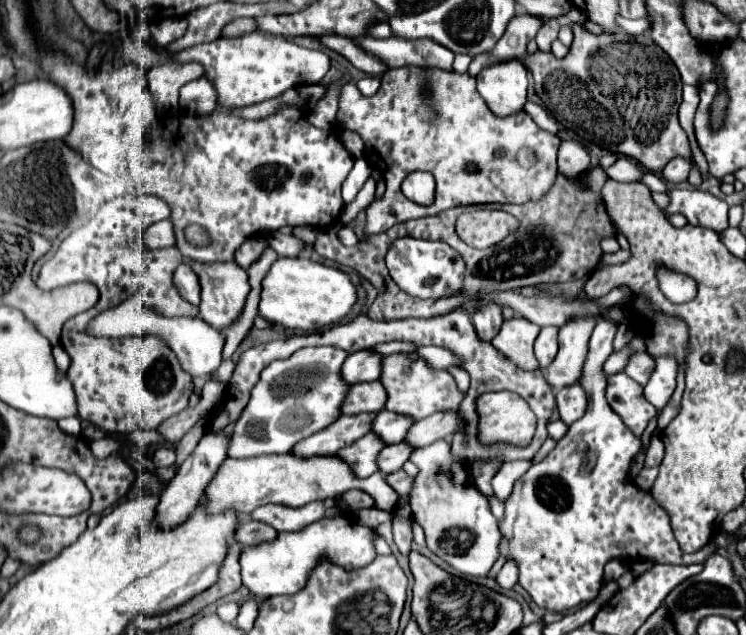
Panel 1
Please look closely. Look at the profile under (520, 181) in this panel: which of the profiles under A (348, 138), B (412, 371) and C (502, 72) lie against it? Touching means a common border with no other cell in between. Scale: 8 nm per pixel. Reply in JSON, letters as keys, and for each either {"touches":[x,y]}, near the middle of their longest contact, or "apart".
{"A":{"touches":[359,136]},"B":"apart","C":{"touches":[488,105]}}

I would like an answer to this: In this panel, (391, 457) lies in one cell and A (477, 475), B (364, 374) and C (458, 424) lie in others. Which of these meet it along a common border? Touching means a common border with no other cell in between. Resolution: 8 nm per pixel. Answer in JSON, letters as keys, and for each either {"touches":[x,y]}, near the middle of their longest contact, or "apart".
{"A":"apart","B":"apart","C":{"touches":[409,444]}}

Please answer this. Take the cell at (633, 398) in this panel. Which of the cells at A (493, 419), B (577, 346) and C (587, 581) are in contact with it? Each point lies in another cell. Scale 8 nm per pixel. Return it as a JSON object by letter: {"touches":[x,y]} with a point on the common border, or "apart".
{"A":"apart","B":"apart","C":{"touches":[617,413]}}

